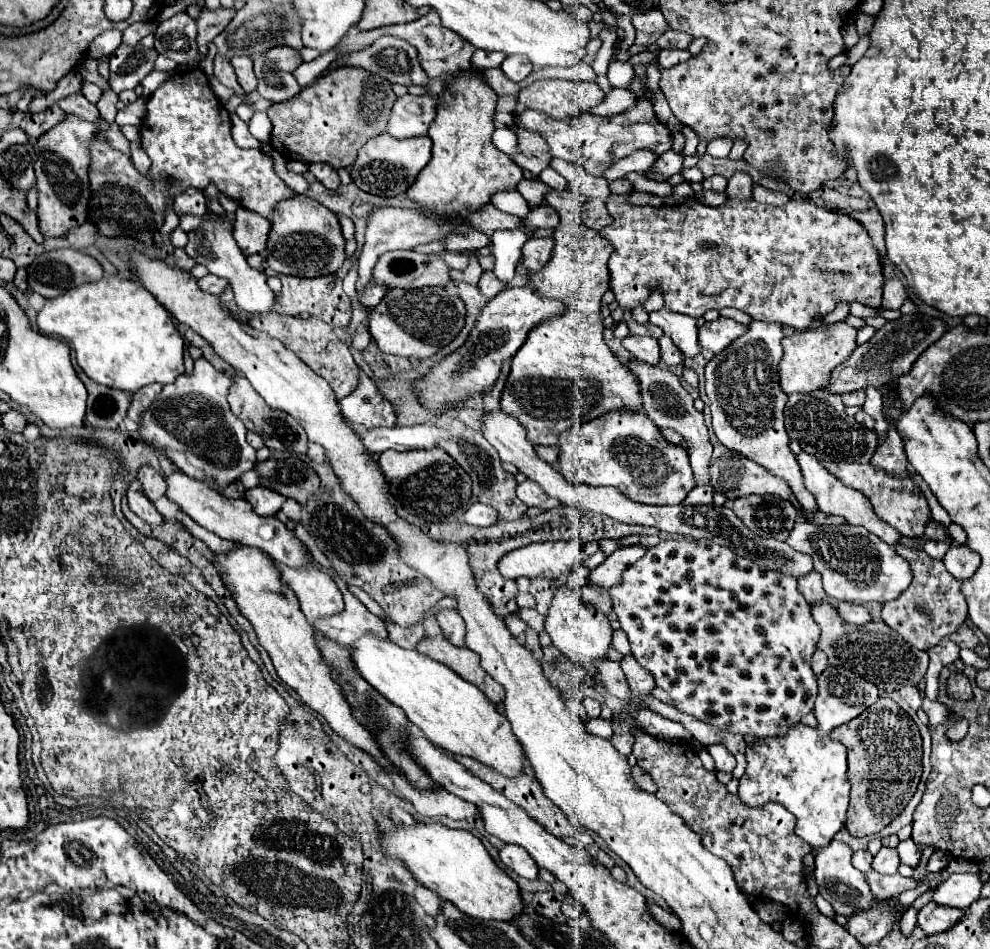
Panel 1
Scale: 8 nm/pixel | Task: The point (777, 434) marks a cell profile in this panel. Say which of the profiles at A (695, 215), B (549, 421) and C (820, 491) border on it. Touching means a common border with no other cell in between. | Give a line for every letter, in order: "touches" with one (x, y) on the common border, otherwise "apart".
A: touches (767, 321)
B: apart
C: touches (804, 484)

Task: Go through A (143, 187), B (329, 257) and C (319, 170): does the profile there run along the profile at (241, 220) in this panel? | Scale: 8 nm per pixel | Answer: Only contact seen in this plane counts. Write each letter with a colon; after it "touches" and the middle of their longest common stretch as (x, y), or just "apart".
A: touches (255, 212)
B: touches (267, 236)
C: apart

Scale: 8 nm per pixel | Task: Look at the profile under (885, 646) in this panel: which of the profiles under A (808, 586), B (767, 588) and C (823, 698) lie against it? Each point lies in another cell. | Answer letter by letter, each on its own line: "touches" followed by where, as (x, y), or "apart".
A: touches (818, 600)
B: touches (816, 623)
C: touches (858, 675)

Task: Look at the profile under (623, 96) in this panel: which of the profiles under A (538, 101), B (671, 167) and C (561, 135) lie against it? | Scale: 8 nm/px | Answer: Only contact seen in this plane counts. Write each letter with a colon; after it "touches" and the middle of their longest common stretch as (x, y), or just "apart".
A: touches (598, 104)
B: apart
C: touches (615, 113)

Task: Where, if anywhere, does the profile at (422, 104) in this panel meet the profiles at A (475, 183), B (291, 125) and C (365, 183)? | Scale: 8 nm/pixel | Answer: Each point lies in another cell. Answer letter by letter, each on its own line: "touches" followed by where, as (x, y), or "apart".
A: touches (435, 115)
B: touches (390, 114)
C: touches (405, 138)

